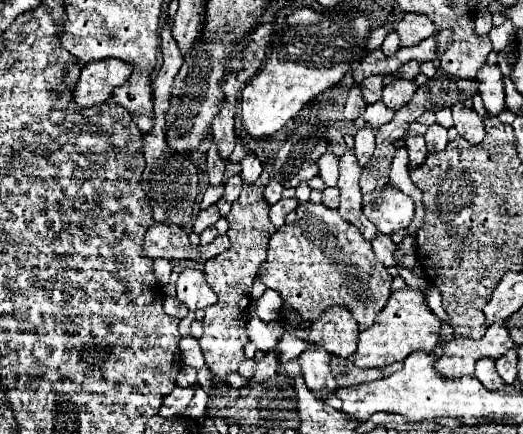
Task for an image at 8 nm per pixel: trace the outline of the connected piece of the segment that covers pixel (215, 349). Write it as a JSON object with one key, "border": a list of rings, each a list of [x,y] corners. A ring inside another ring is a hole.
{"border":[[[268,171],[260,175],[260,179],[252,185],[244,185],[240,191],[240,197],[236,203],[232,203],[232,209],[228,213],[228,237],[232,241],[230,251],[210,259],[204,263],[204,275],[208,285],[214,289],[218,295],[218,303],[212,307],[204,309],[204,335],[198,339],[206,365],[212,371],[214,377],[218,377],[222,383],[226,383],[226,377],[234,371],[238,371],[238,365],[246,359],[244,357],[244,347],[248,343],[248,333],[246,333],[246,323],[248,323],[248,305],[250,305],[250,291],[252,291],[252,281],[258,273],[258,267],[266,261],[266,249],[272,233],[276,227],[272,225],[268,211],[270,205],[264,205],[264,197],[260,189],[268,183]],[[262,201],[262,205],[258,205]]]}

